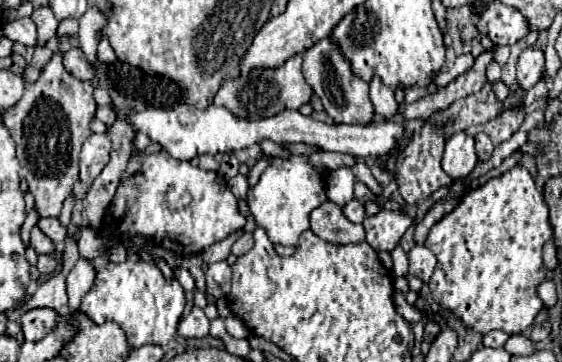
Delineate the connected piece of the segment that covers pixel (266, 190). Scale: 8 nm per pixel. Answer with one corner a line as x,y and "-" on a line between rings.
290,154
288,158
272,158
262,172
258,184
248,192
250,212
260,228
266,230
274,244
298,246
298,238
310,228
310,212
326,202
324,176
308,162
308,154

